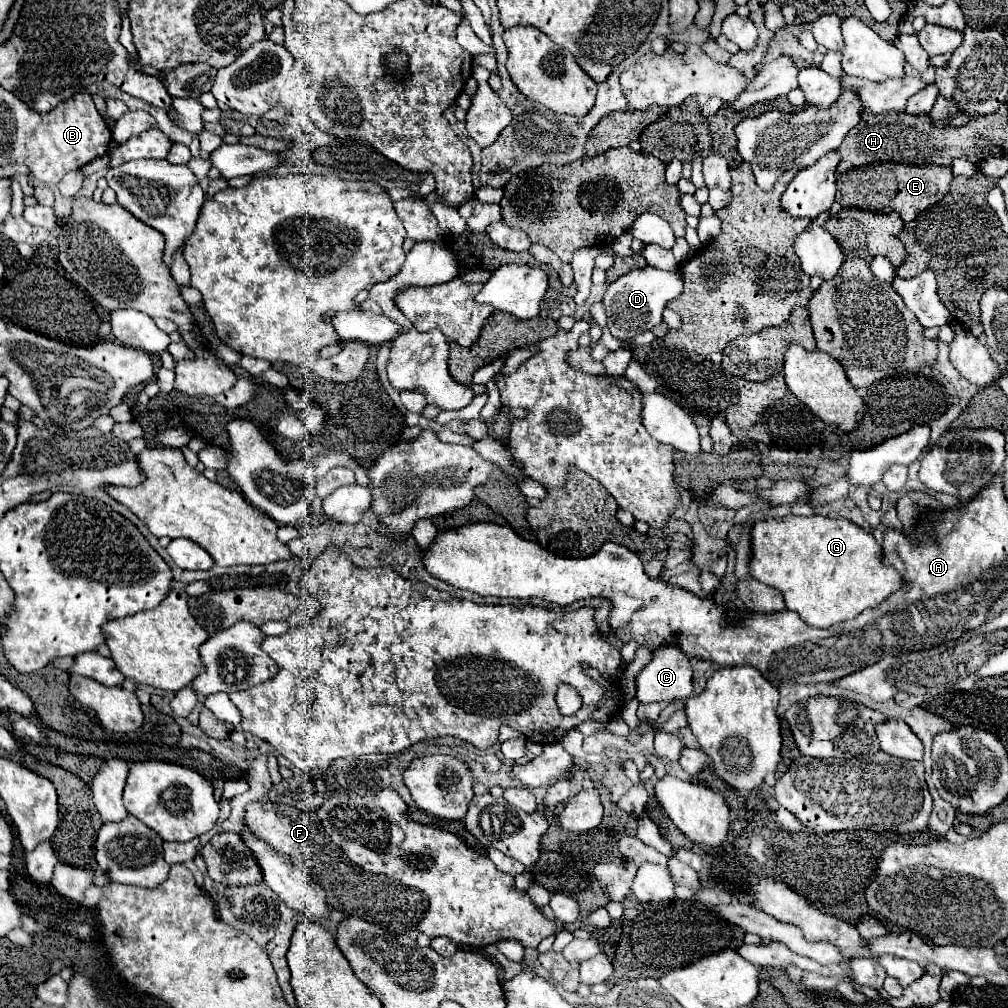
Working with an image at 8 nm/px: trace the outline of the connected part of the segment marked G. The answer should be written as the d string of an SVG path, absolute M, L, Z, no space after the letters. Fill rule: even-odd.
M786 516L762 520L754 524L752 546L752 576L780 590L788 610L798 612L802 620L816 628L852 620L902 588L902 576L882 562L882 544L870 532L844 518Z

